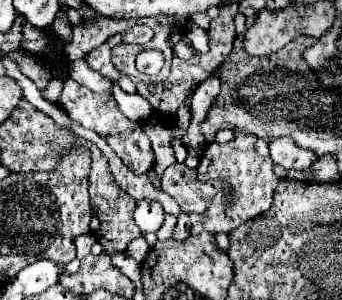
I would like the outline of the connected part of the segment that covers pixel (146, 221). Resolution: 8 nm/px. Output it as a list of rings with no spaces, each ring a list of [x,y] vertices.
[[[148,198],[138,200],[134,210],[134,220],[142,232],[156,232],[164,222],[162,204],[158,200],[148,200]]]

